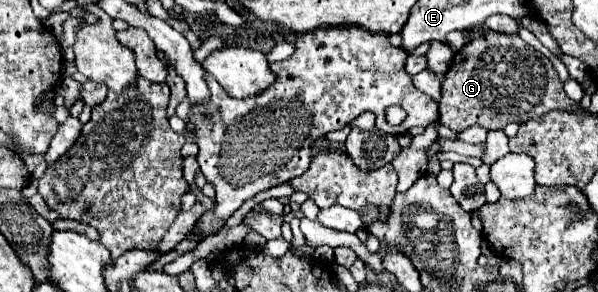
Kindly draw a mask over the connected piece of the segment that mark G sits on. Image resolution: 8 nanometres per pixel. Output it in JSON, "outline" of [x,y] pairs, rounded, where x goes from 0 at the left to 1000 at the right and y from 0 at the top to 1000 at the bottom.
{"outline":[[[816,106],[809,127],[803,113],[789,120],[789,140],[759,188],[736,312],[732,414],[756,449],[776,449],[789,428],[826,449],[843,442],[856,414],[876,421],[906,401],[923,373],[970,380],[970,353],[943,318],[943,291],[916,195],[886,161],[866,120],[839,120],[826,106]]]}

